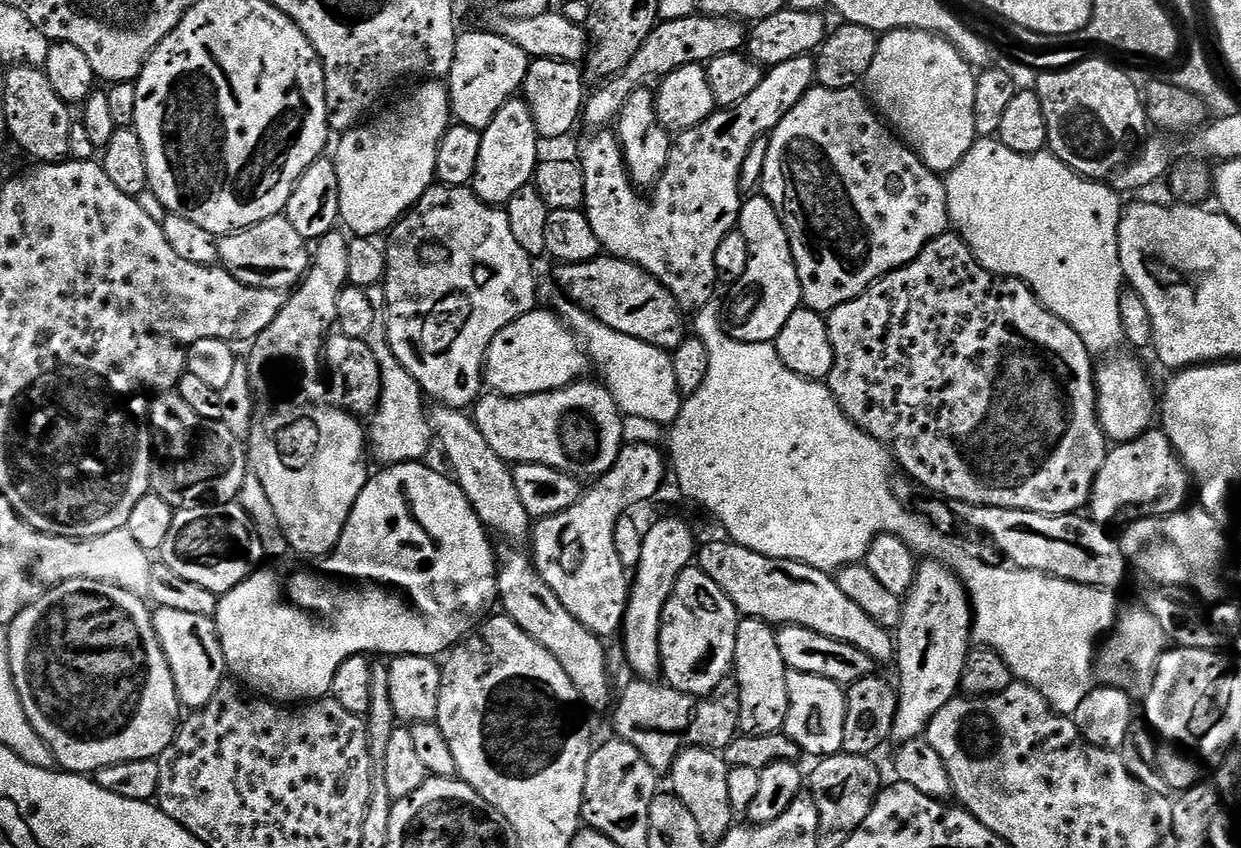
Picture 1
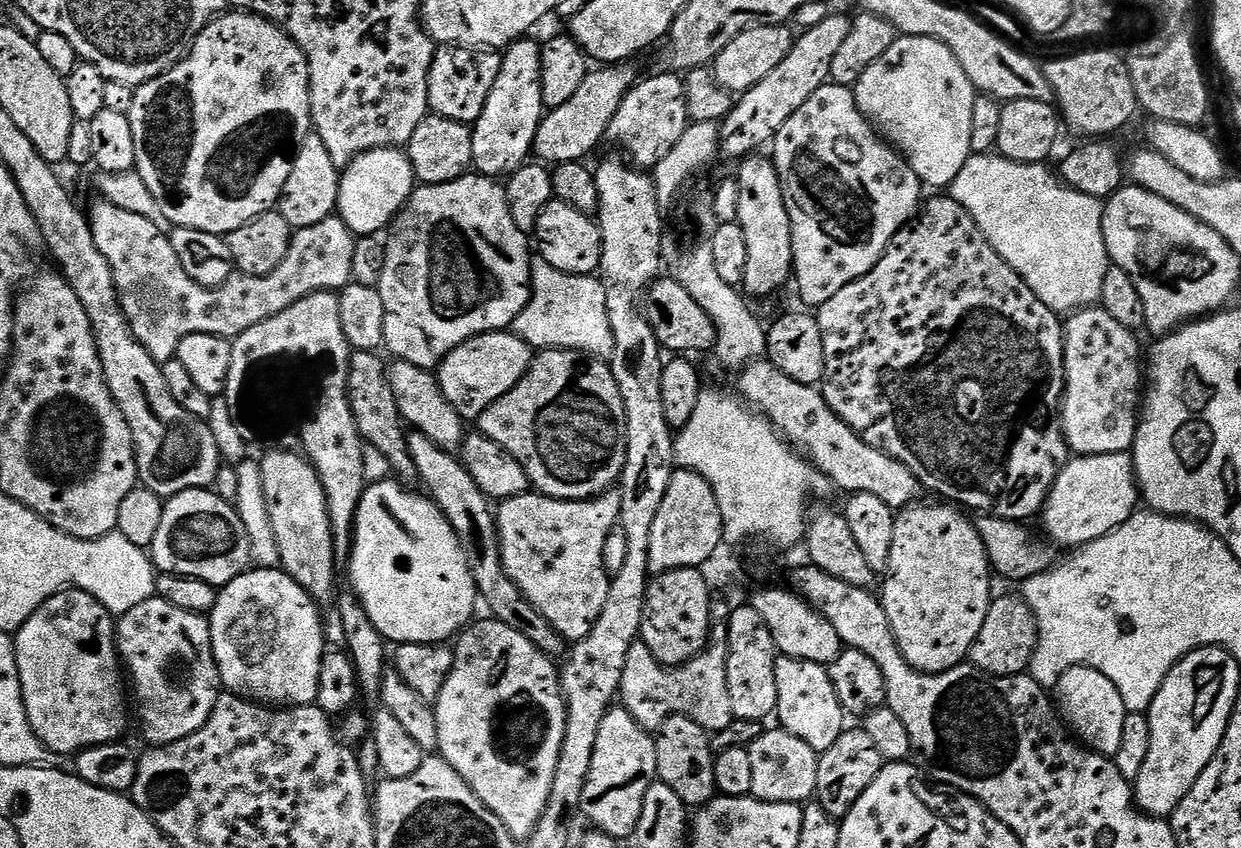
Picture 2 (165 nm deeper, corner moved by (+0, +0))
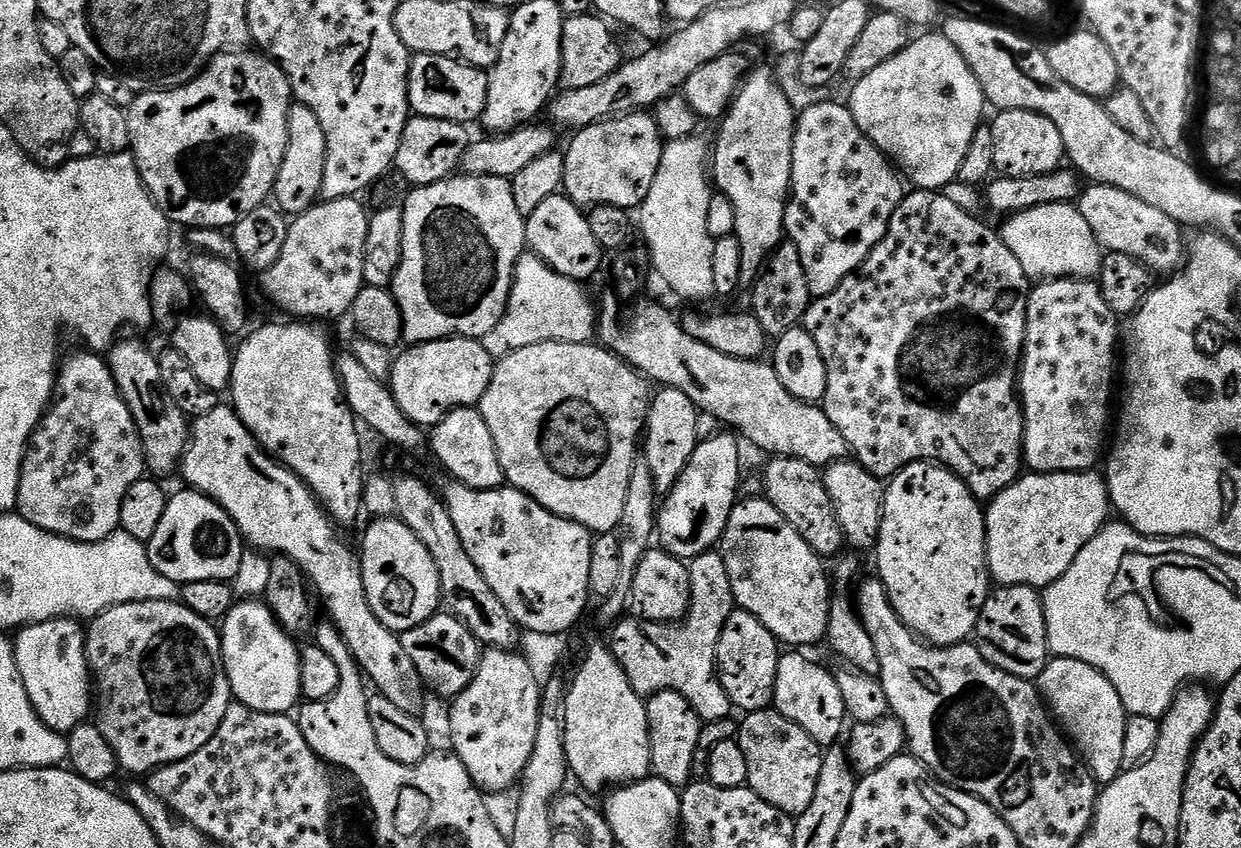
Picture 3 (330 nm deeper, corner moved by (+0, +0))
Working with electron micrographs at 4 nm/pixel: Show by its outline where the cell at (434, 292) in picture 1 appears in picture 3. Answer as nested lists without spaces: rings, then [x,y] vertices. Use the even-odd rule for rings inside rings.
[[[453,174],[447,180],[411,191],[402,201],[401,262],[390,287],[402,314],[404,340],[415,346],[452,336],[482,338],[490,334],[506,310],[516,263],[526,251],[526,217],[518,214],[511,179]]]

